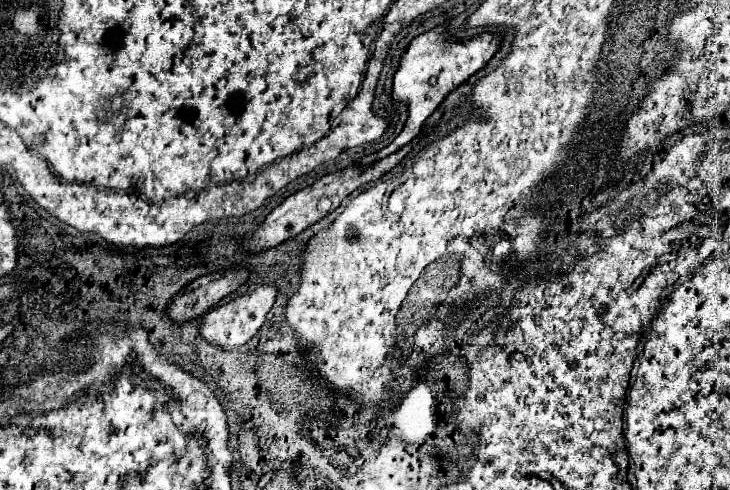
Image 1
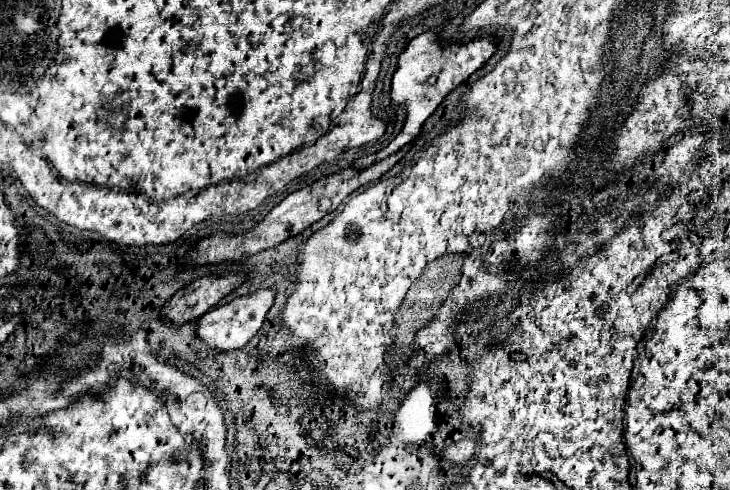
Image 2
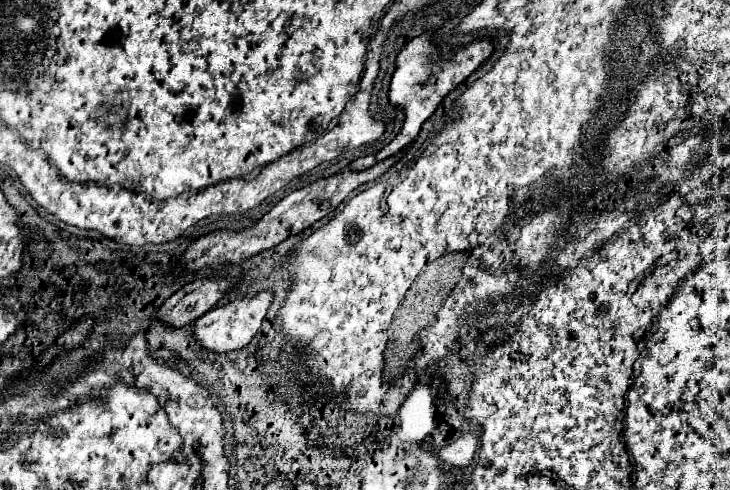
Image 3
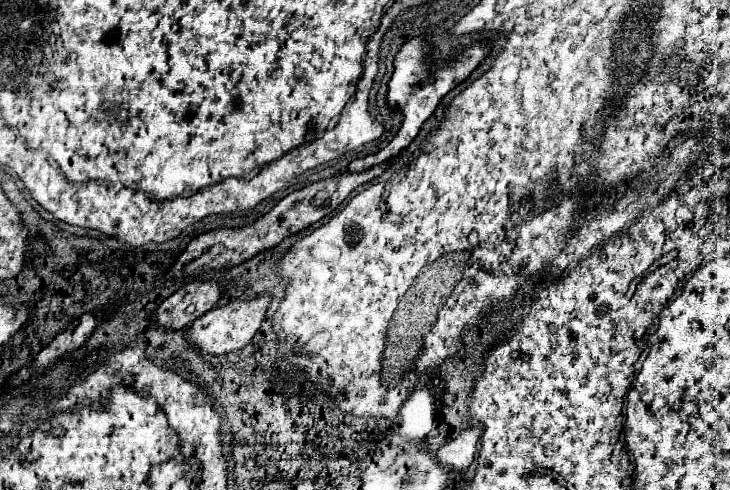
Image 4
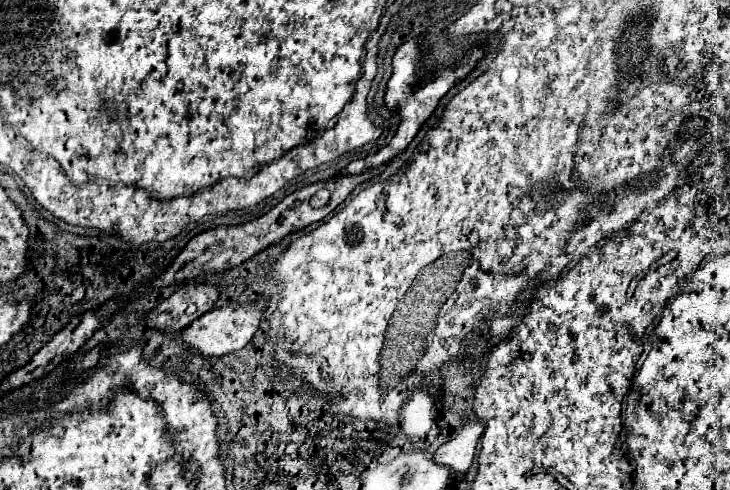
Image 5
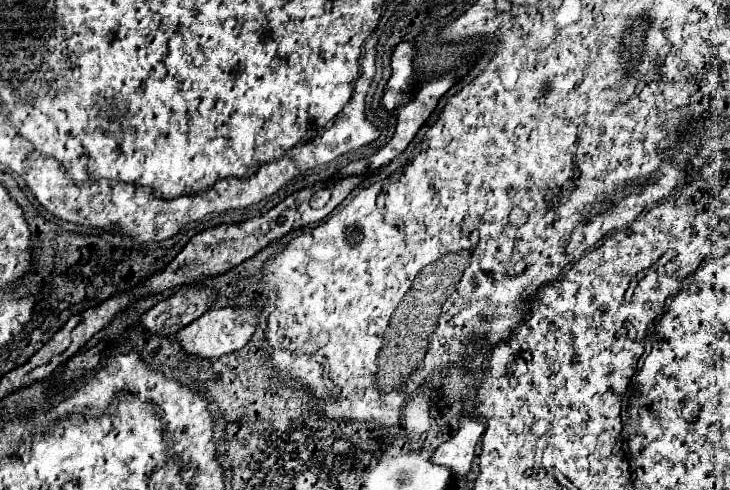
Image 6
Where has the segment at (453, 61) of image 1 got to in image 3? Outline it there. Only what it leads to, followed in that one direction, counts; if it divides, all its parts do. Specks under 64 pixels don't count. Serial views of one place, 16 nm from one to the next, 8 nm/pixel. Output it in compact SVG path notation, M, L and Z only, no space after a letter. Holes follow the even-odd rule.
M418 36L412 38L408 44L402 46L402 50L396 56L396 70L390 80L390 92L388 100L394 106L402 106L404 110L404 124L399 134L382 150L374 154L374 164L386 158L398 154L405 146L408 146L420 132L424 120L432 116L440 100L444 98L452 88L456 88L460 82L464 82L488 56L492 54L492 44L488 40L474 42L462 50L458 50L450 58L440 58L436 48L430 44L430 36ZM434 79L434 82L433 80ZM408 128L408 130L406 130Z

